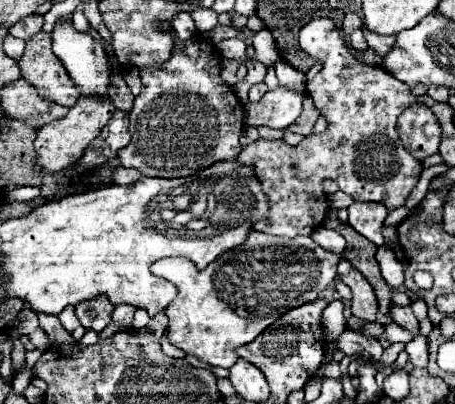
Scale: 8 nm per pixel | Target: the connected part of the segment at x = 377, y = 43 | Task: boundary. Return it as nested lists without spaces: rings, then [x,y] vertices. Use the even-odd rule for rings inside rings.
[[[363,28],[363,30],[365,30],[365,38],[367,38],[369,46],[371,46],[379,56],[385,56],[385,54],[391,50],[391,46],[395,44],[395,36],[375,34],[375,32],[369,32],[367,28]]]

